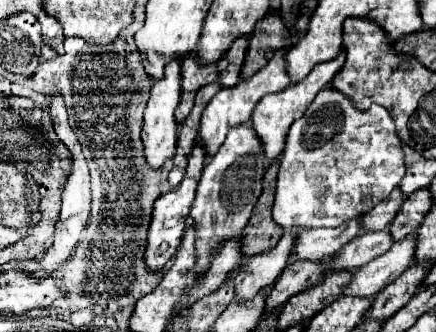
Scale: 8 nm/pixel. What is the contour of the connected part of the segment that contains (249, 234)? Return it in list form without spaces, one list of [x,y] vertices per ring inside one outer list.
[[[275,158],[271,162],[271,166],[267,168],[267,172],[263,176],[263,194],[259,196],[259,200],[255,204],[255,210],[253,210],[253,216],[243,230],[241,252],[247,254],[247,256],[271,250],[279,242],[281,234],[285,232],[271,216],[277,170],[279,170],[279,158]]]

